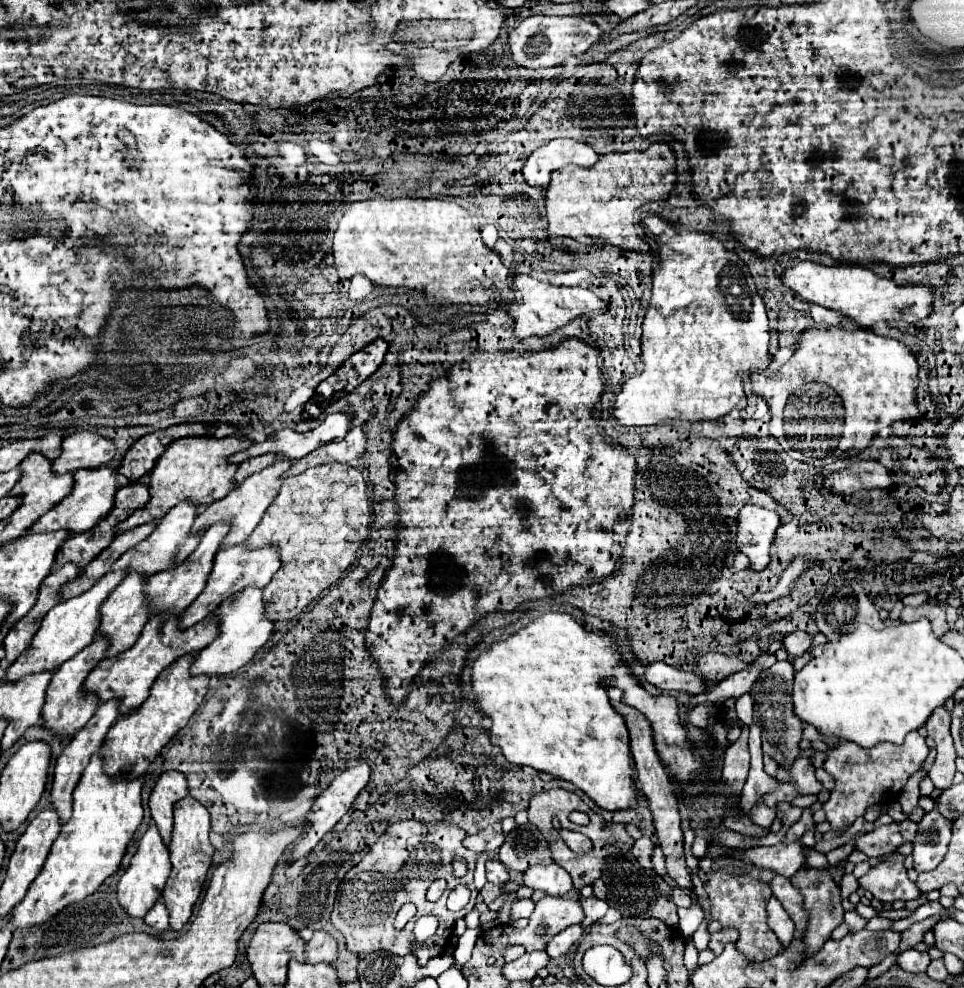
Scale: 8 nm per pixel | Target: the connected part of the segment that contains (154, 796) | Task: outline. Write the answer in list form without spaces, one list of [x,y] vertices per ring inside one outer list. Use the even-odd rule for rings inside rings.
[[[179,770],[163,772],[151,792],[149,808],[151,816],[155,820],[155,826],[159,828],[165,844],[171,840],[171,826],[173,826],[173,804],[187,796],[187,778]]]

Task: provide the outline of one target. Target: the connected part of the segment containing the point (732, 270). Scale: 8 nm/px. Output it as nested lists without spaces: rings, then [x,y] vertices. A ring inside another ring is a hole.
[[[681,230],[675,232],[673,236],[663,236],[661,240],[665,240],[659,246],[659,266],[653,270],[653,296],[643,320],[643,338],[641,338],[641,348],[643,348],[643,372],[631,380],[625,382],[625,386],[621,388],[621,392],[617,394],[615,400],[615,418],[623,424],[623,426],[653,426],[653,424],[661,424],[663,420],[713,420],[713,418],[721,418],[725,416],[729,410],[733,408],[745,408],[747,406],[747,398],[743,392],[743,372],[747,370],[765,370],[769,366],[769,326],[767,326],[767,314],[765,314],[765,302],[763,298],[757,294],[757,288],[753,284],[753,278],[749,274],[747,264],[735,254],[729,252],[721,240],[717,240],[715,236],[707,234],[707,232],[695,232],[695,230]]]

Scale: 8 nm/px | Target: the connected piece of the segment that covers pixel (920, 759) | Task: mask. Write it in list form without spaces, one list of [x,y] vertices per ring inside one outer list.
[[[909,732],[901,746],[881,742],[873,748],[861,748],[855,742],[841,740],[827,752],[827,760],[823,764],[823,768],[835,778],[835,788],[831,790],[829,800],[823,804],[831,828],[839,830],[851,826],[855,818],[863,816],[869,806],[883,802],[889,794],[899,794],[909,776],[921,768],[927,754],[929,748],[919,732]]]

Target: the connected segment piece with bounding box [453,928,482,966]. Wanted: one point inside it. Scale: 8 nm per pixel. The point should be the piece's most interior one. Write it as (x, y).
(462, 953)

